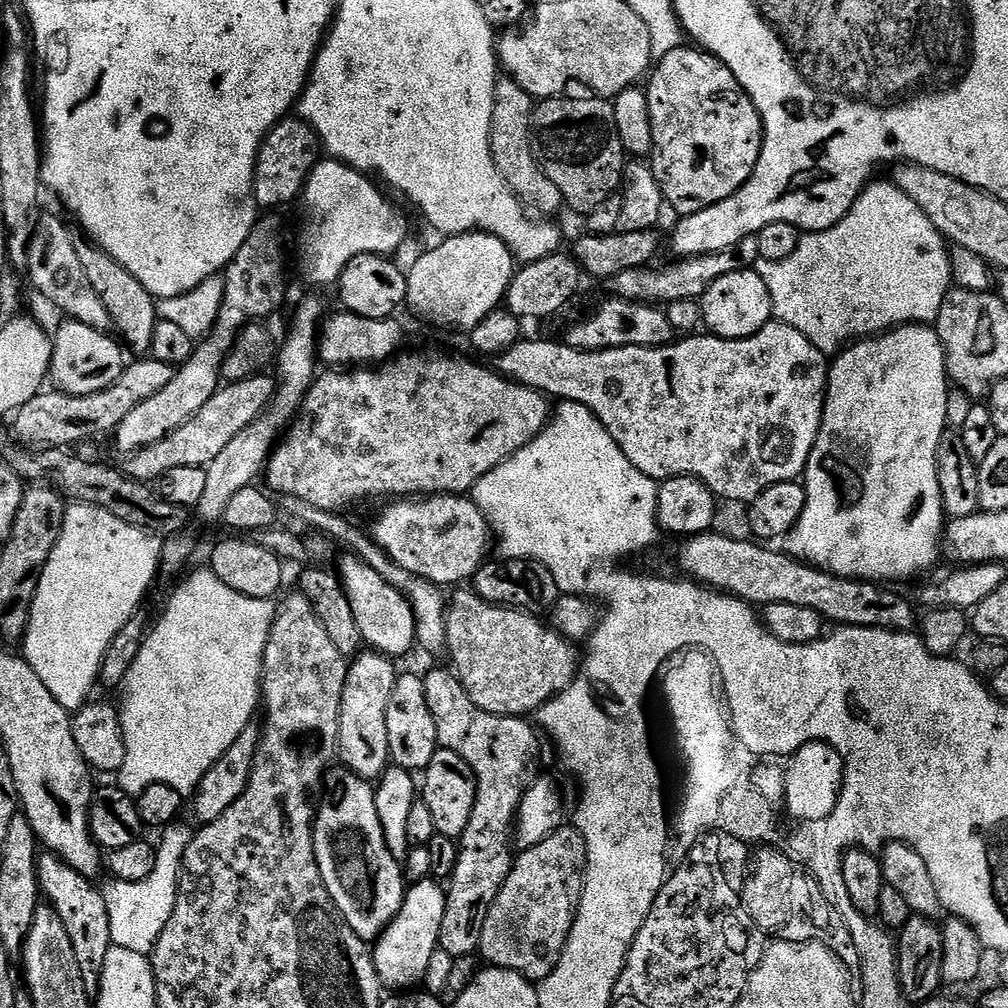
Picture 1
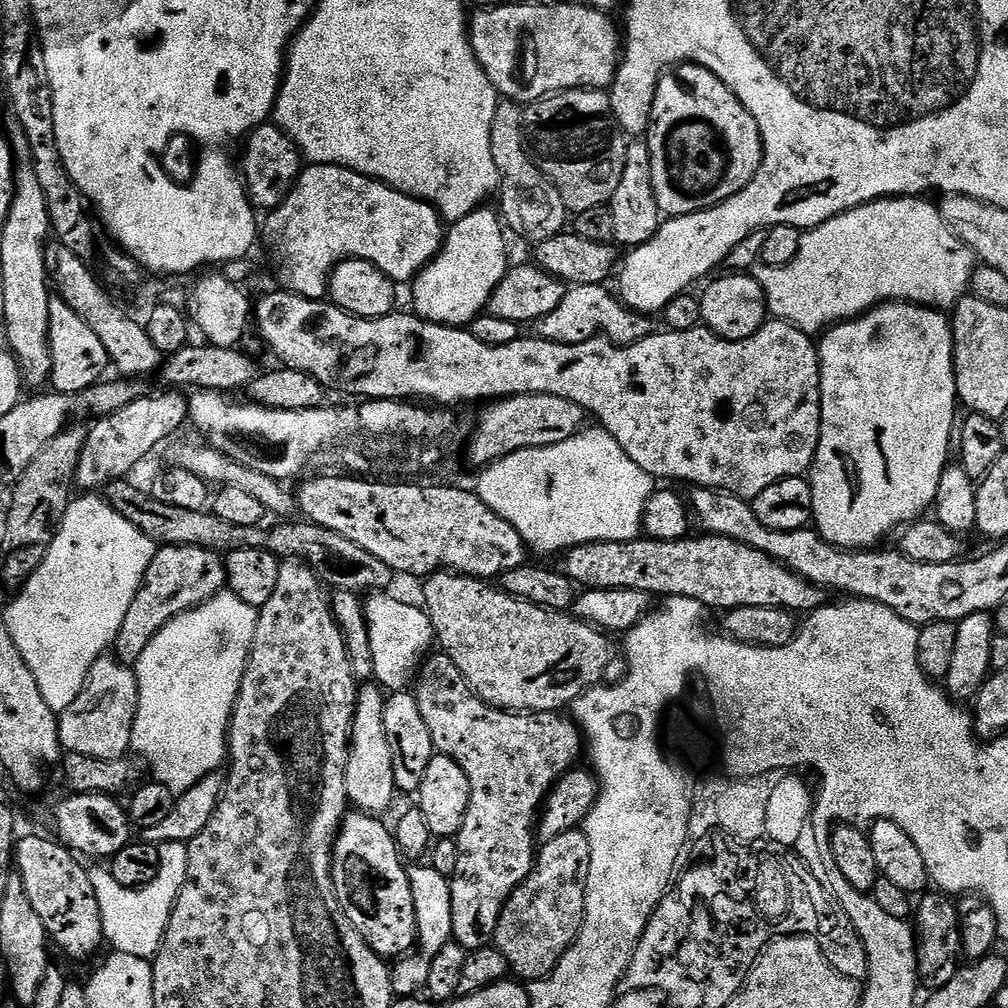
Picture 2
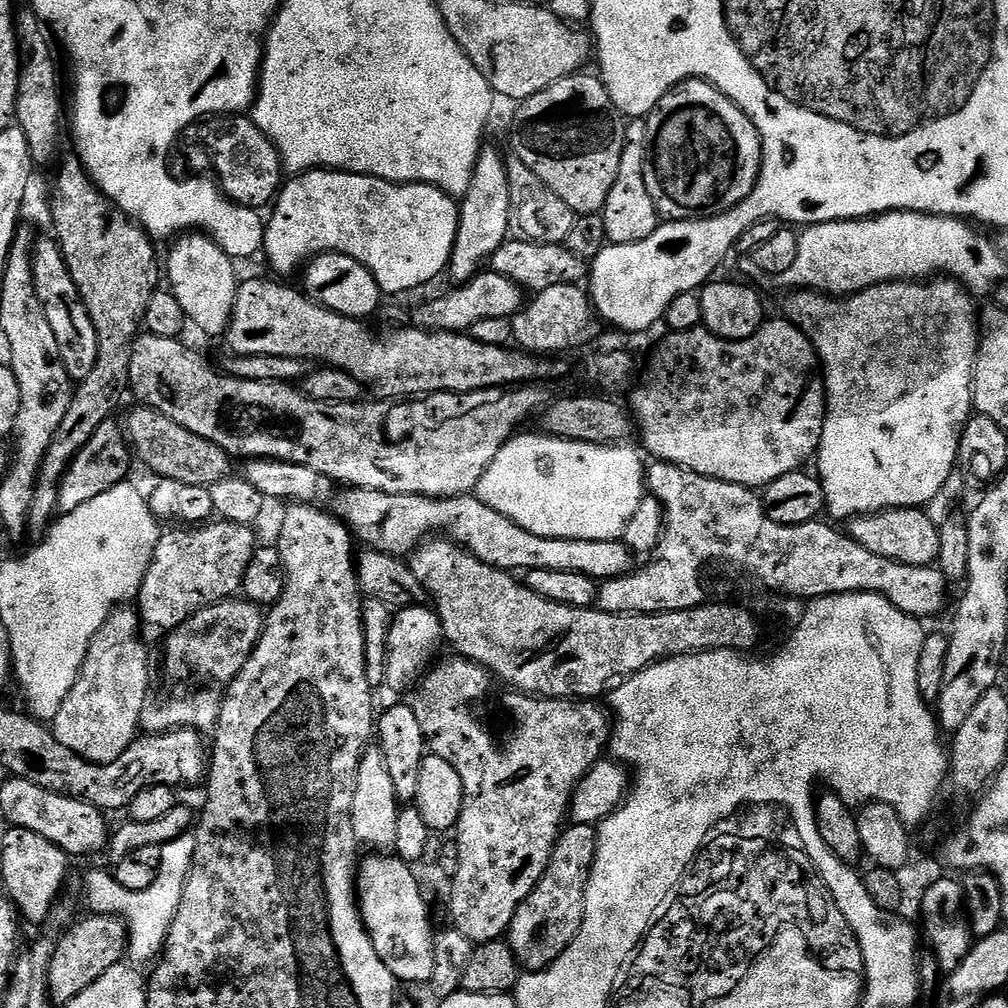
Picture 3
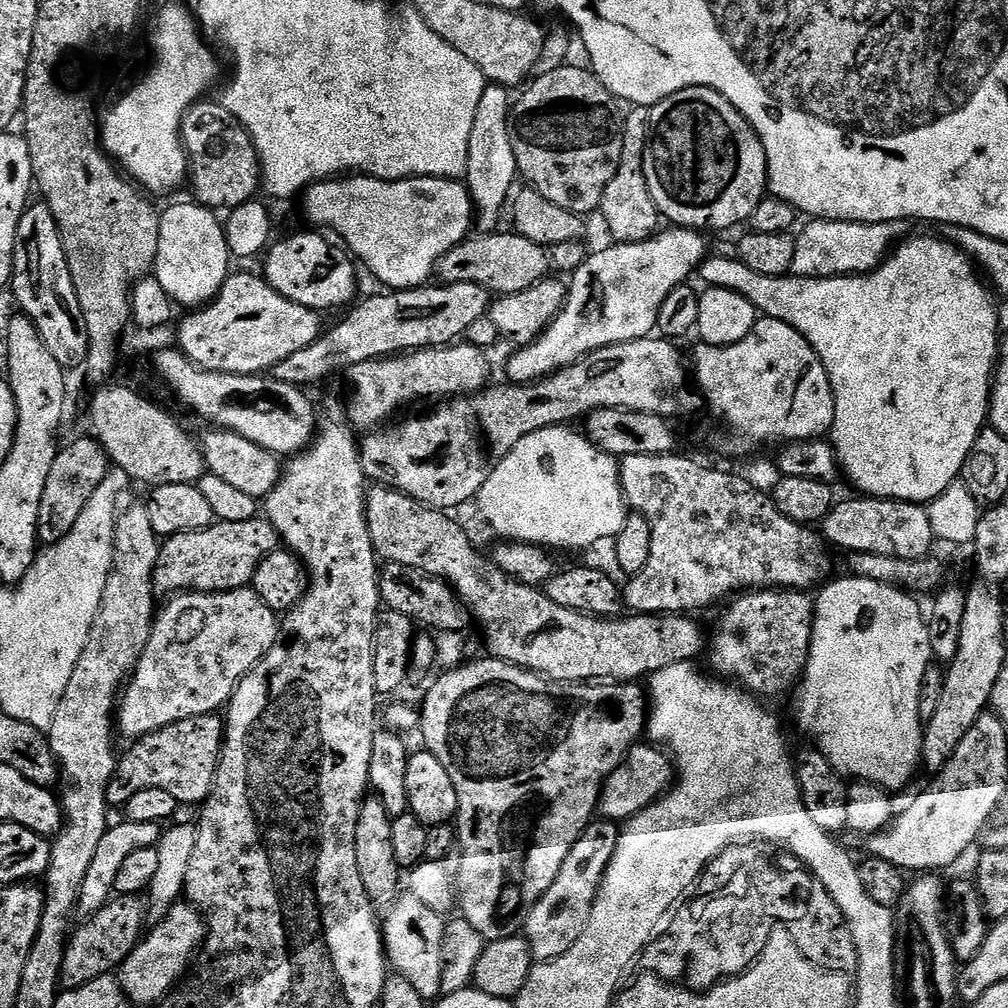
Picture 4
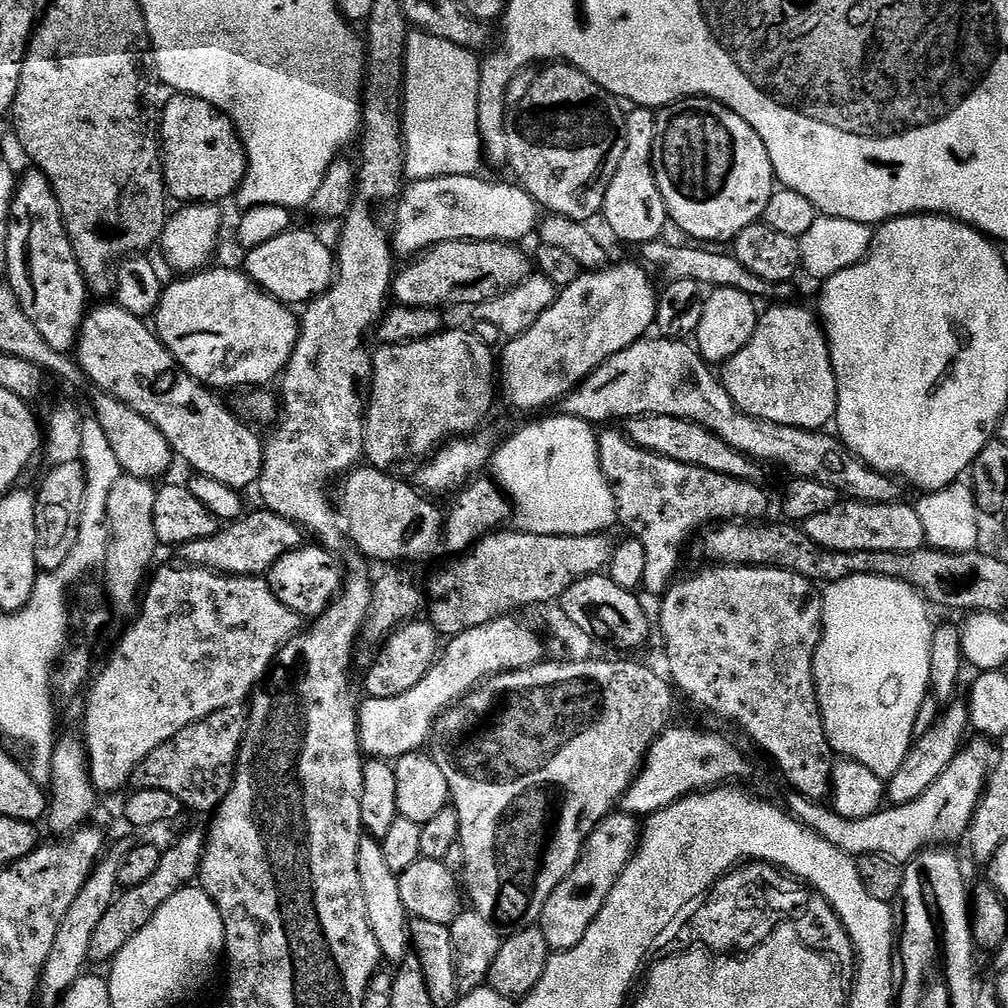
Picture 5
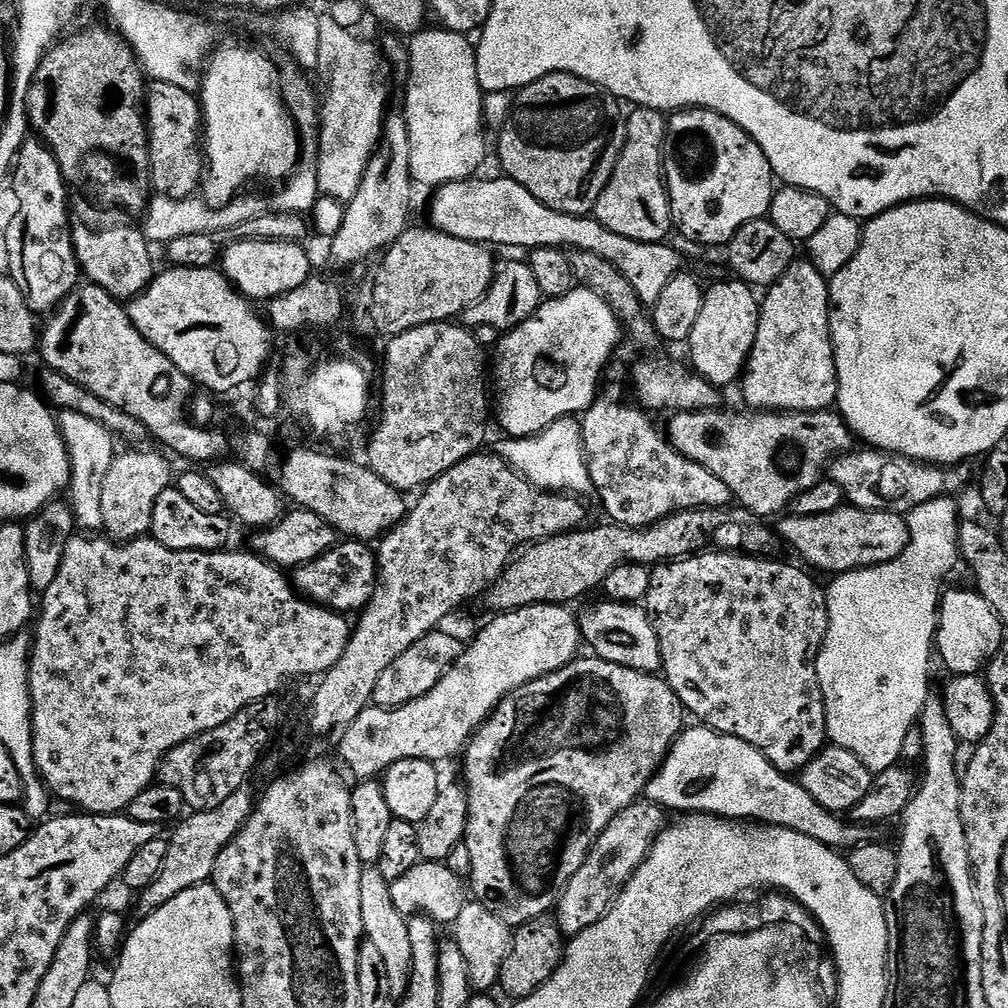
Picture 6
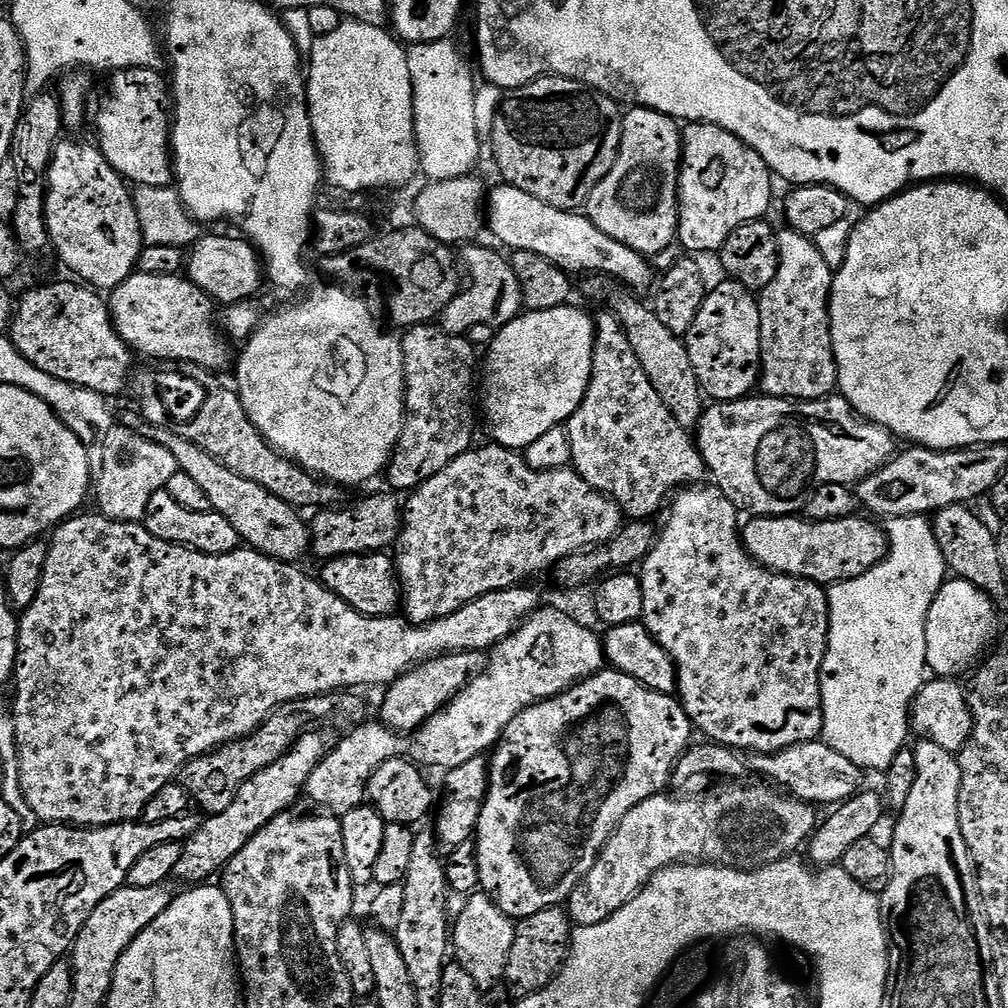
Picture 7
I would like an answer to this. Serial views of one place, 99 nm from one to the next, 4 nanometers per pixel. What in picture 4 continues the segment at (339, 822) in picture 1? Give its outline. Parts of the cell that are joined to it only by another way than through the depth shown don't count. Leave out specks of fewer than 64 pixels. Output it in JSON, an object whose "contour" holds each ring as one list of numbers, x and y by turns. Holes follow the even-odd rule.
{"contour":[[411,894,401,895,396,903,387,909,385,916,388,917,383,917,382,935,387,963,394,969,395,975,413,983,424,1000,429,1002,439,1000,442,990,442,942,445,917,430,910,429,906]]}

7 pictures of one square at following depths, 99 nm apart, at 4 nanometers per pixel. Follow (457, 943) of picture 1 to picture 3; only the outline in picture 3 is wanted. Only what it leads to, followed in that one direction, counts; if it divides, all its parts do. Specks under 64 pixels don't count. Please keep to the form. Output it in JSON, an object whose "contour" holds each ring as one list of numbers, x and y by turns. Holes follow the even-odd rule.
{"contour":[[451,659,442,661,440,665,437,663,421,679,414,695,411,697,413,700,410,700,410,707,414,710,414,718,418,718,418,726,422,726,424,742,430,749,431,755,446,758,446,762,450,762,450,766,454,766,454,770,458,770,458,778,462,778,462,786,464,787,462,814,454,829,454,839,458,846,458,870,450,880,450,884,452,884,452,901,449,902,448,908,452,911,451,927,456,928,462,934,466,934,466,938,470,938,470,942,475,946,485,944,491,940,501,939,511,926,518,906,522,906,522,902,531,894,534,886,538,886,538,882,550,862,554,846,557,840,560,839,560,833,565,827,572,796,575,794,577,786,582,782,584,775,595,766,597,760,601,759,603,752,600,751,603,748,605,751,609,747,613,725,610,723,609,713,607,711,604,713,596,705,597,701,595,699,569,698,566,700,553,700,550,696,529,696,527,692,509,690,507,687,502,686,501,681,497,680,491,672,484,669,481,664,475,664,473,660]]}

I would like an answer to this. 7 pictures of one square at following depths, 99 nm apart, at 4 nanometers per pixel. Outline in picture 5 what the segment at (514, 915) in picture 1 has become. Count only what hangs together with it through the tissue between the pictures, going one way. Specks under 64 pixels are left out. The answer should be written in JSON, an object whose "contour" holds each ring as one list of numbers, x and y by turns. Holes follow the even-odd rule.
{"contour":[[616,810,588,835,574,870,570,870,554,894,550,894,538,921,538,927,553,953,568,952,586,938,586,930,590,930,594,918,598,918,606,898,610,898,610,890,614,890,618,878,636,855,641,831,637,817]]}

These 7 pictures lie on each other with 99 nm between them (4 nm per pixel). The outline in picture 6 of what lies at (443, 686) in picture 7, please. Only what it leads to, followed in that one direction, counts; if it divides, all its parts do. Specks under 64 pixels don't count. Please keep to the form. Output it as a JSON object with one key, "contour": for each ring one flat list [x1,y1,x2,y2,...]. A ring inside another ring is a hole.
{"contour":[[437,630,426,634,406,654,398,654,390,666,386,666,386,671,382,673,382,678,378,678,378,686,374,686,372,704,378,708,401,708,418,698,422,698,448,672,452,665,458,662,458,658,464,653,465,641,460,641,458,637,451,636,445,630]]}

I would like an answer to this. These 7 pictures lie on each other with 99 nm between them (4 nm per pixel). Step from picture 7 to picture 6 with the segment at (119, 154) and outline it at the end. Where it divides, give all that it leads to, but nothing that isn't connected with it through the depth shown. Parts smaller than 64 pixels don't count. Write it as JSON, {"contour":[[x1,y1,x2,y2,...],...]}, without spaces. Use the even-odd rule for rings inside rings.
{"contour":[[155,82,146,92,146,119,148,170,155,195,174,200,193,199,201,191,206,171,206,161,202,155,202,113,199,99,180,86]]}

